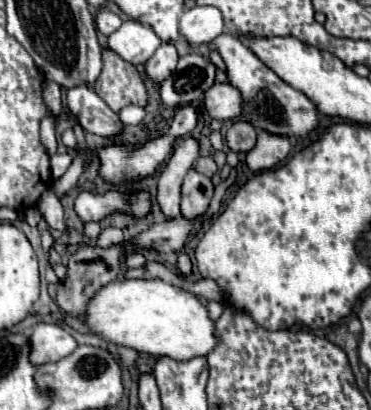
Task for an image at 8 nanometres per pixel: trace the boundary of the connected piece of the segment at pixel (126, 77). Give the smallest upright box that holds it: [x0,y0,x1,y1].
[91,50,147,112]

